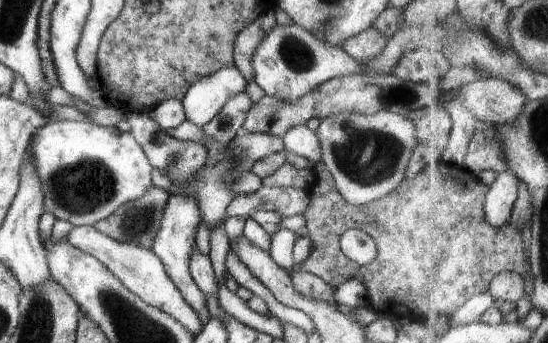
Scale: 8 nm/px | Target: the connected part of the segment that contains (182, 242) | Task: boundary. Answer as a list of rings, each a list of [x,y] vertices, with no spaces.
[[[170,195],[163,206],[160,224],[157,233],[152,239],[150,248],[161,260],[165,273],[167,273],[173,285],[181,292],[182,298],[204,325],[210,318],[204,293],[199,291],[188,272],[188,259],[191,252],[195,250],[195,230],[200,219],[200,211],[197,202],[193,198]]]

